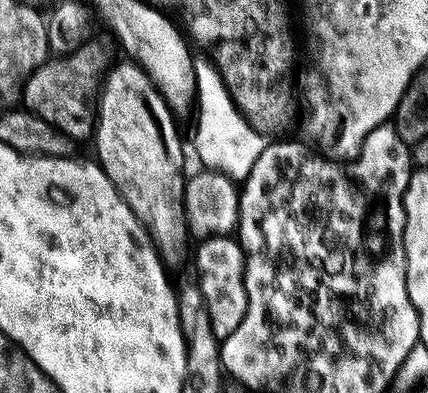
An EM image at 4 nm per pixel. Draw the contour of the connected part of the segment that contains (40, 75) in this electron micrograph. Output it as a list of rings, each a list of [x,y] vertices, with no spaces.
[[[96,38],[89,39],[77,52],[71,52],[68,56],[45,60],[42,67],[36,68],[24,81],[23,107],[50,122],[74,142],[80,142],[87,136],[89,139],[94,132],[96,102],[100,95],[102,73],[109,63],[107,60],[108,52]]]

